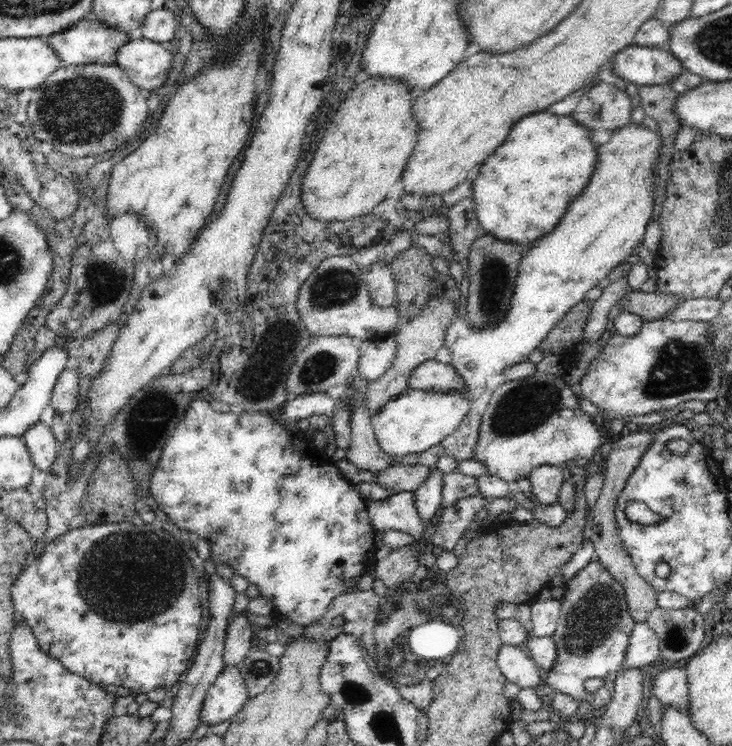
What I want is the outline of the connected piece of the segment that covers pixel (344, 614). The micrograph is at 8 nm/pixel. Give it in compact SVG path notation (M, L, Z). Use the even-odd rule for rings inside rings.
M350 590L350 592L342 592L338 594L328 610L324 612L324 616L310 624L310 626L304 626L303 637L310 638L310 640L320 640L330 642L335 636L342 633L348 633L353 636L354 639L364 638L364 642L370 646L374 644L374 625L376 624L376 619L379 613L380 605L384 602L384 598L379 595L372 594L371 592L364 592L358 590Z

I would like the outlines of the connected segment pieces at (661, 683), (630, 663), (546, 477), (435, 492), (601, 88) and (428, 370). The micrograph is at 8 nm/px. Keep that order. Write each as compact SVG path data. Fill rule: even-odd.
M668 664L668 668L658 672L651 681L654 698L674 705L689 716L687 670L682 664Z
M646 621L636 623L621 668L642 668L657 662L660 652L660 640L656 631Z
M551 464L537 466L528 478L534 493L534 502L543 506L558 503L560 487L564 482L561 466Z
M431 467L430 474L413 494L424 530L442 506L443 472L438 467Z
M599 82L581 98L570 115L589 130L606 129L614 132L631 122L635 102L614 83Z
M435 360L420 363L418 368L412 370L408 379L408 387L424 391L438 392L466 392L466 385L462 377L448 364L441 364Z

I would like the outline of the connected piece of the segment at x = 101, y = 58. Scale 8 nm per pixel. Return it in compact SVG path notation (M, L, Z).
M91 16L66 31L60 31L45 38L50 47L56 51L56 55L60 57L62 67L85 64L114 64L120 46L126 44L129 39L128 33L117 30Z

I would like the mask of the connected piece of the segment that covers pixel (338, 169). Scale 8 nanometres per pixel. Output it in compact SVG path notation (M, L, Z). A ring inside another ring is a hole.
M370 76L349 90L325 130L324 138L320 140L320 146L314 152L314 160L310 162L310 168L301 186L300 200L314 220L320 222L352 220L368 214L386 198L392 185L403 176L404 167L417 143L417 122L411 113L413 102L409 86L389 76L384 78Z

